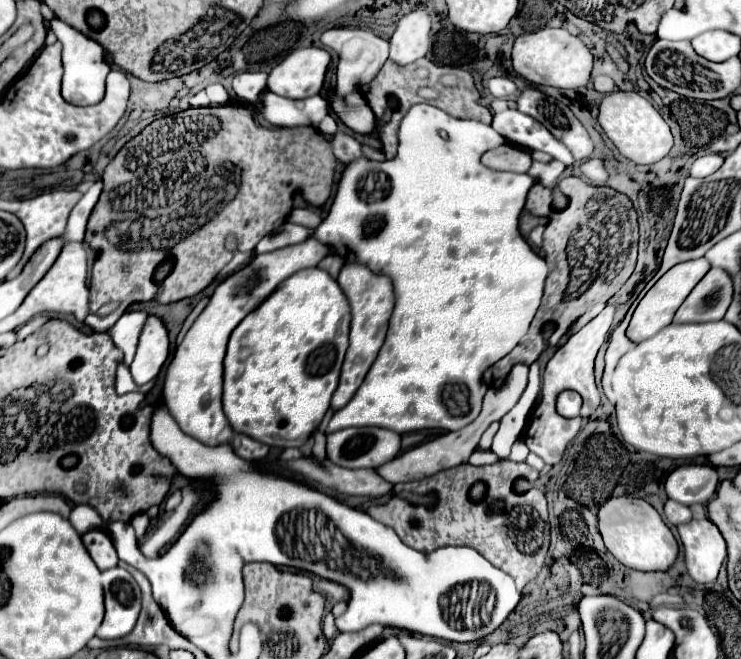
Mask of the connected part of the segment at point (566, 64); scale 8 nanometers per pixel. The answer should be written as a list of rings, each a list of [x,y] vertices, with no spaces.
[[[538,29],[520,35],[512,47],[514,71],[534,85],[550,85],[560,89],[578,89],[588,83],[592,71],[592,53],[580,37],[570,35],[566,29]]]

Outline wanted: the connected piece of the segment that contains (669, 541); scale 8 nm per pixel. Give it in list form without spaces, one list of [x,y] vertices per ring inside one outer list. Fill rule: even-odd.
[[[610,497],[598,509],[598,531],[606,549],[626,567],[636,571],[666,571],[676,555],[678,543],[652,505],[634,497]]]

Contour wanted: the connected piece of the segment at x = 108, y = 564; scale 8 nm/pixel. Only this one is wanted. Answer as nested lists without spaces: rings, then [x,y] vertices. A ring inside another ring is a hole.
[[[94,529],[94,531],[86,533],[86,535],[82,535],[82,541],[84,541],[90,557],[94,559],[94,563],[98,565],[100,571],[116,567],[118,555],[116,555],[116,549],[114,549],[110,537],[104,531]]]

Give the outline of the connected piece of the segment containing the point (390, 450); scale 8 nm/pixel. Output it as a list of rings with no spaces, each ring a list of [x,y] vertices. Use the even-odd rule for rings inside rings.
[[[350,427],[326,437],[328,461],[348,469],[380,467],[402,449],[402,437],[380,427]]]

